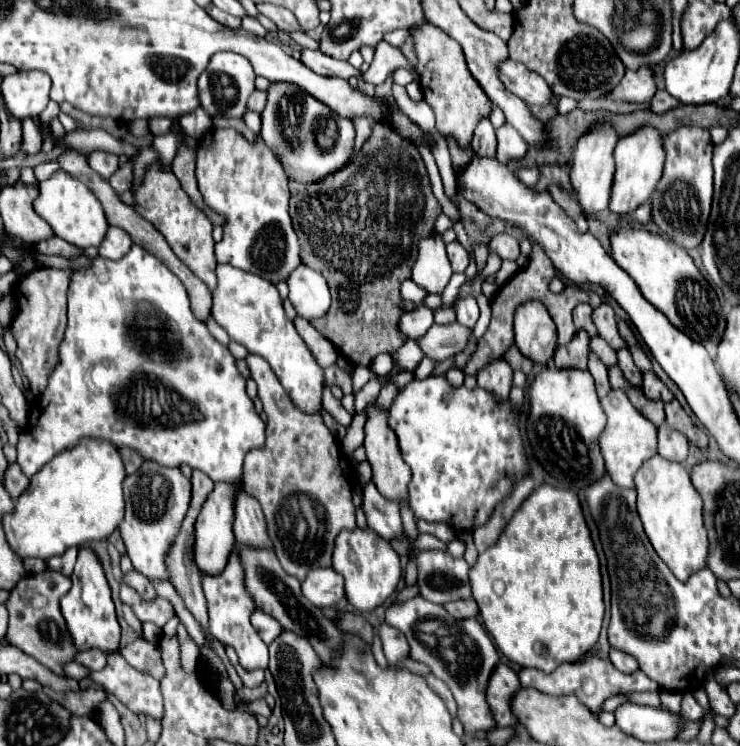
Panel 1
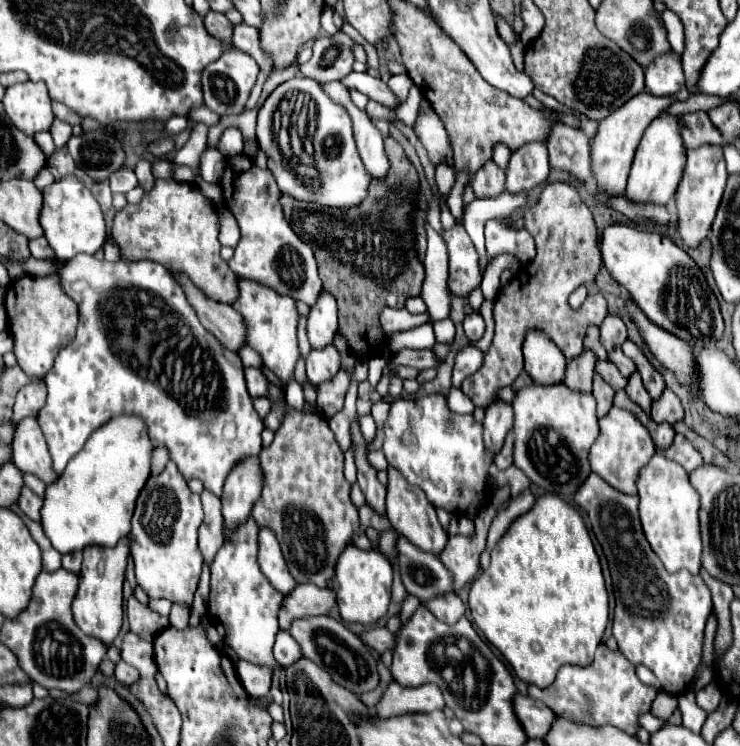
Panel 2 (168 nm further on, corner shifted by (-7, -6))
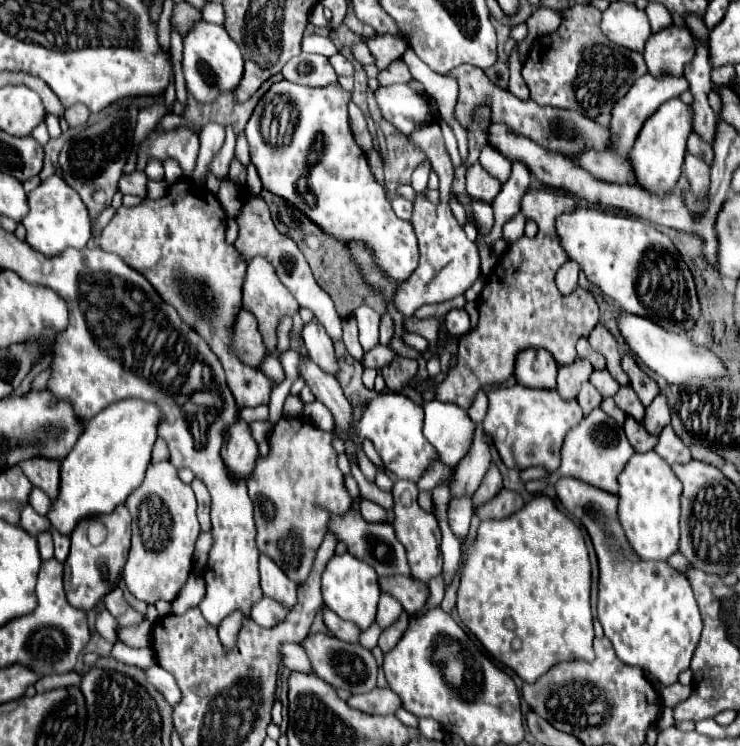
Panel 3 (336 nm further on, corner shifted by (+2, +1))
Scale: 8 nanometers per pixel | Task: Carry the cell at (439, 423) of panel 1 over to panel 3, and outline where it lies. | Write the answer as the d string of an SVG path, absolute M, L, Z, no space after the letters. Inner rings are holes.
M387 392L373 398L361 416L359 432L361 438L369 438L373 442L385 468L389 468L397 478L419 482L431 462L439 460L437 450L423 436L423 406L415 404L405 394Z

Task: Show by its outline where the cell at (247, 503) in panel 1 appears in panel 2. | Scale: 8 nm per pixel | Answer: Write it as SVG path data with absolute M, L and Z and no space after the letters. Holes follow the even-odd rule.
M260 529L258 541L260 541L258 543L260 545L258 563L260 563L262 573L266 575L266 579L272 583L272 587L276 591L280 591L282 595L288 595L298 583L292 579L292 575L286 567L286 561L282 557L282 551L280 551L280 545L278 545L274 533L270 529Z

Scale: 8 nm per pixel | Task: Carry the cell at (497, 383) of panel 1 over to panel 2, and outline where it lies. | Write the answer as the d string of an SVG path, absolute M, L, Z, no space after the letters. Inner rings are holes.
M494 401L488 411L486 411L486 417L482 421L482 429L484 429L484 445L486 449L496 455L500 453L502 445L504 445L504 439L508 435L508 431L512 429L512 423L514 423L514 413L512 413L512 407L508 403L502 403L502 401Z

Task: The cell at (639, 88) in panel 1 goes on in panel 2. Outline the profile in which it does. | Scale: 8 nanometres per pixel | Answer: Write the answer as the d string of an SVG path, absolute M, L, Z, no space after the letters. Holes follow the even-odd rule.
M668 51L646 67L646 89L652 95L674 95L684 87L680 55Z

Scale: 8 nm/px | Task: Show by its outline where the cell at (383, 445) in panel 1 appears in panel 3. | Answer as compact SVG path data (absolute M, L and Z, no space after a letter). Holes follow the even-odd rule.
M397 480L393 484L393 528L395 528L395 536L397 540L405 546L407 550L407 558L409 558L409 566L411 566L411 574L417 580L429 582L433 576L437 576L441 572L443 566L443 558L441 558L441 530L439 530L439 522L425 512L419 502L417 502L417 484L411 480Z

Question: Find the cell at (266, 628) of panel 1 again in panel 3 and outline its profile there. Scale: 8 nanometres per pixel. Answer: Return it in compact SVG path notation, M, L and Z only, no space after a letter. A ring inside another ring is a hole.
M285 642L279 648L281 654L281 664L287 666L289 670L299 670L299 672L311 672L311 664L307 654L303 652L303 648L299 644L293 642Z

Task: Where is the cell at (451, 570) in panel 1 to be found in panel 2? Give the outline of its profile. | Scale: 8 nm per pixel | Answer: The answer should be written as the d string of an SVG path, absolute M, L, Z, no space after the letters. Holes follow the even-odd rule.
M404 537L396 539L398 567L406 591L418 599L432 599L454 591L452 573L432 553L424 553L410 545Z

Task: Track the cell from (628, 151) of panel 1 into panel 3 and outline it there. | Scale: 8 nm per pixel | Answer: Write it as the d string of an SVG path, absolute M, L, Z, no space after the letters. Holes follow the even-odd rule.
M679 98L675 100L667 100L665 104L661 104L657 108L655 114L651 114L635 144L631 150L631 166L635 170L635 180L637 184L647 190L649 194L669 194L673 190L673 186L677 184L679 176L681 176L681 166L683 166L683 156L685 156L685 144L687 144L687 136L691 134L693 126L691 126L691 108L687 104L683 104Z

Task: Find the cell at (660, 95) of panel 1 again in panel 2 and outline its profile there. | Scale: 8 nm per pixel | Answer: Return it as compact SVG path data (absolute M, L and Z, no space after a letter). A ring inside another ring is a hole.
M704 111L688 113L688 115L682 115L680 121L682 121L684 143L688 149L722 143L722 135L718 133L718 129L708 119L708 113L704 113Z

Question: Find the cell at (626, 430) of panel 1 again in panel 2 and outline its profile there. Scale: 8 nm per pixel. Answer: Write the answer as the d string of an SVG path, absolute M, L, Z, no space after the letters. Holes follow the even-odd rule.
M612 407L610 413L600 419L598 427L600 427L600 435L590 449L590 469L592 469L592 473L600 475L608 485L618 489L620 493L636 495L638 471L656 453L656 447L652 445L648 429L644 429L644 425L640 425L640 421L632 413L628 413L624 409L618 409L618 407Z

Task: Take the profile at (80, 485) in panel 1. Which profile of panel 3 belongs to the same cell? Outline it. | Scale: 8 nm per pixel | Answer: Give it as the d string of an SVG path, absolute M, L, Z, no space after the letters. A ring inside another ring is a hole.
M119 400L107 406L105 410L101 410L95 418L91 418L85 424L85 430L75 442L73 450L67 454L67 458L61 460L59 494L51 502L51 510L47 512L51 528L61 532L63 536L69 536L79 524L79 520L111 514L111 510L123 504L125 498L143 482L147 464L151 460L151 448L153 442L157 440L157 424L159 424L159 408L143 400Z

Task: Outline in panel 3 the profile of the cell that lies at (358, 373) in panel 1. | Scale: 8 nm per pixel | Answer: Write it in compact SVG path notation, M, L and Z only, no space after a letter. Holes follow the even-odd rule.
M383 314L379 327L379 342L389 344L393 334L395 334L395 322L393 322L393 318L389 314Z

